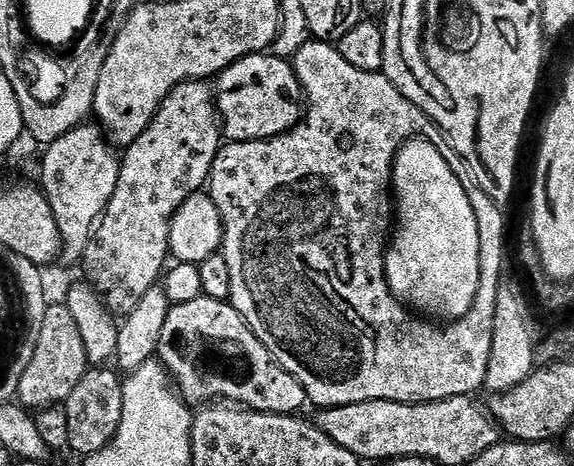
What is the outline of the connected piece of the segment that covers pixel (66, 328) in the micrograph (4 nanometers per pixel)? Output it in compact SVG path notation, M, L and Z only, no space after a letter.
M66 304L48 305L40 335L30 347L32 359L29 368L22 373L18 390L18 405L32 411L48 410L50 406L66 403L67 398L81 384L81 376L89 369L85 343L80 329Z

